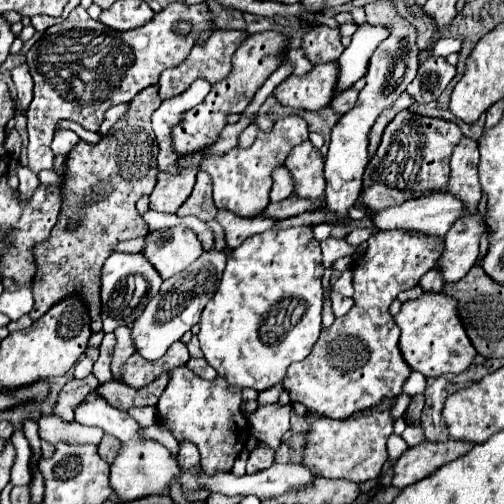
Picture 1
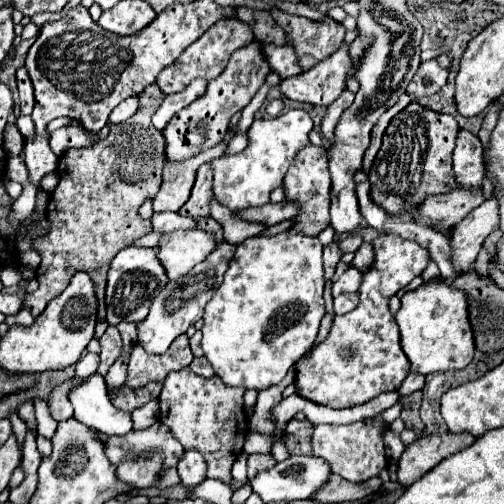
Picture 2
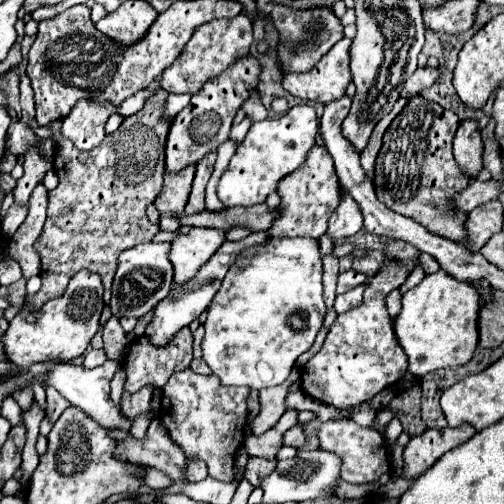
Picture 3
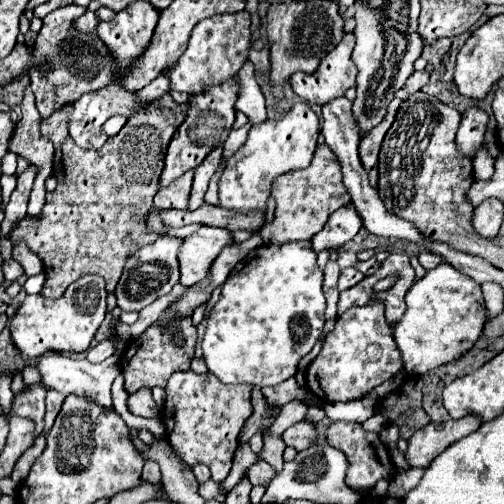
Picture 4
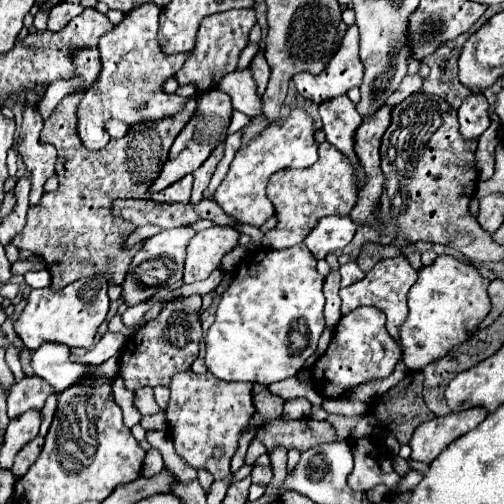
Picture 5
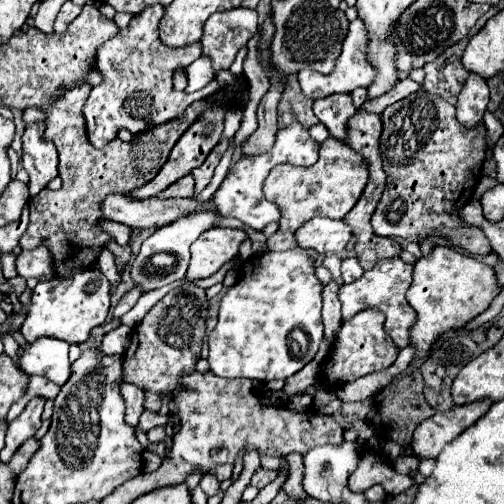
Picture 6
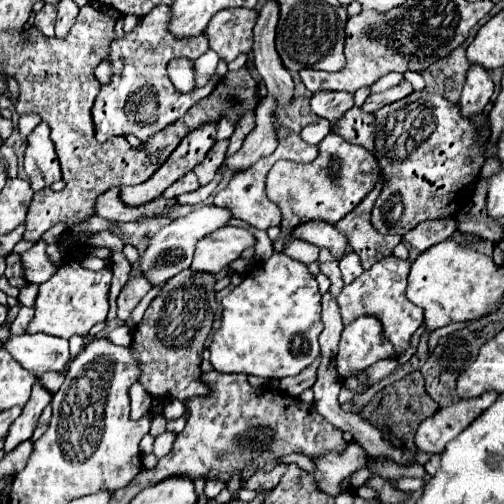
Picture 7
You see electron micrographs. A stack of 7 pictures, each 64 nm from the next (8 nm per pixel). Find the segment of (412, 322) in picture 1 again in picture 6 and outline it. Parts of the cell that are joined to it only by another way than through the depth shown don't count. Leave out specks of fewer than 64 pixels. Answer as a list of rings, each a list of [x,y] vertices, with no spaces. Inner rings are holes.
[[[434,246],[428,256],[416,260],[412,284],[406,292],[406,300],[418,312],[418,322],[410,336],[410,342],[416,346],[416,356],[430,352],[430,346],[442,332],[462,328],[466,322],[482,314],[500,294],[500,290],[502,288],[492,266],[450,246]]]

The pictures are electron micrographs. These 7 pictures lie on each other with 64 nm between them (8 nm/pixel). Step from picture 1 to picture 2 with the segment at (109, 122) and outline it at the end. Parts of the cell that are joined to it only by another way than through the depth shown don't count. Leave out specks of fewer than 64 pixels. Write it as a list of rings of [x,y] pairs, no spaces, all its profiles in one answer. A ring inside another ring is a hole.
[[[132,96],[132,98],[120,102],[120,104],[112,110],[112,116],[110,116],[108,122],[112,122],[112,124],[124,122],[124,120],[128,120],[136,110],[138,110],[138,96]]]

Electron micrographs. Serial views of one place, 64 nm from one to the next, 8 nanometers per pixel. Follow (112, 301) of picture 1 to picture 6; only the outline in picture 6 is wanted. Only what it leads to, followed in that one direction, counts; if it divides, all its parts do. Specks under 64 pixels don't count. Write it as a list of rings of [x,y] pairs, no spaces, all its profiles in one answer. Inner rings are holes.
[[[198,210],[192,216],[182,216],[176,222],[158,228],[150,238],[142,242],[140,254],[130,262],[130,274],[136,286],[142,286],[144,292],[172,284],[176,280],[184,280],[188,262],[190,262],[190,246],[192,242],[206,230],[214,228],[218,222],[218,214],[212,210]]]

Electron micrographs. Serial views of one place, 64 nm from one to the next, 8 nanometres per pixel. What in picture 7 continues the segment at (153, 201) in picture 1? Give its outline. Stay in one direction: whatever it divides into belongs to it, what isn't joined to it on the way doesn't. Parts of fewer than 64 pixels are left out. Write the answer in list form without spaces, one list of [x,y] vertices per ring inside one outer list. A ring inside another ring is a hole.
[[[188,172],[186,176],[182,176],[180,180],[176,180],[162,196],[164,198],[176,198],[176,196],[180,196],[180,194],[184,194],[184,192],[192,192],[192,190],[196,190],[200,186],[200,182],[198,182],[198,178],[196,178],[196,174],[194,172]]]

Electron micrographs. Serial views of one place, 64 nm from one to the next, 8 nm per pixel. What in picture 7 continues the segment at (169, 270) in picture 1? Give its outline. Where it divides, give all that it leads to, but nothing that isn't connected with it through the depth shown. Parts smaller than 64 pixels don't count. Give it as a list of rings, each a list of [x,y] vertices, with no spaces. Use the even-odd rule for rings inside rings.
[[[220,228],[212,232],[212,236],[206,236],[196,246],[196,256],[192,262],[192,268],[200,272],[220,272],[230,262],[242,256],[246,248],[252,248],[256,244],[256,238],[246,228]]]

